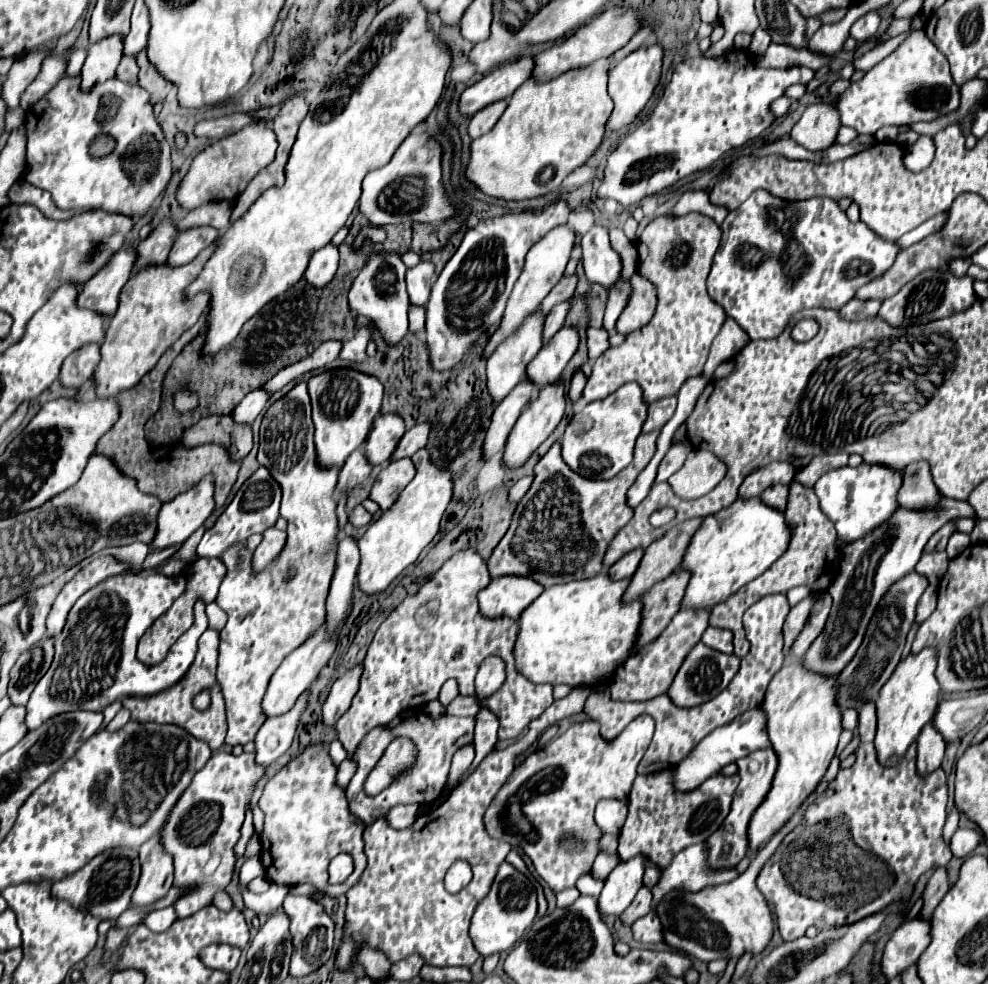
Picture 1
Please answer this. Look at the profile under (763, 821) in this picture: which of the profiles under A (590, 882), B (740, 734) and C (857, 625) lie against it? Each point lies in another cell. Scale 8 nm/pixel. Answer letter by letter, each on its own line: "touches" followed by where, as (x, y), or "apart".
A: apart
B: touches (766, 724)
C: touches (816, 672)

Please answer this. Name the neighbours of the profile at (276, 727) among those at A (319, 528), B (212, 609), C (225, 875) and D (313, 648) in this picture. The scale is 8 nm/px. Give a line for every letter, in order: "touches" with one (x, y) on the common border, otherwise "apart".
A: touches (259, 728)
B: apart
C: touches (257, 763)
D: touches (292, 706)

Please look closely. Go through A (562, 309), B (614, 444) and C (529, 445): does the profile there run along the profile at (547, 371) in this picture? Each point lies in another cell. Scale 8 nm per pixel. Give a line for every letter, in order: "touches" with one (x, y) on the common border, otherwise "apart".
A: touches (553, 335)
B: apart
C: touches (548, 384)

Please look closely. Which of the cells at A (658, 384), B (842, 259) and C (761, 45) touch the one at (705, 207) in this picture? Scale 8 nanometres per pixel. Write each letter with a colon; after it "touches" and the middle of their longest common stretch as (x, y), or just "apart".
A: touches (701, 214)
B: touches (723, 219)
C: apart

